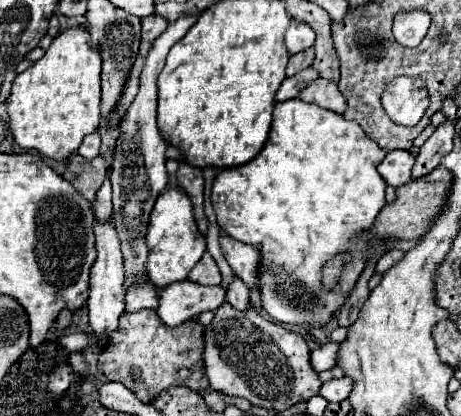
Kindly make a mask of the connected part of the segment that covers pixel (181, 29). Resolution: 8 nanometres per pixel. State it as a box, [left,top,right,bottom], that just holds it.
[112,17,196,311]

